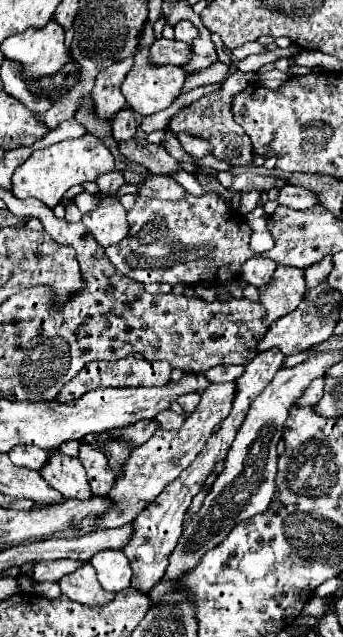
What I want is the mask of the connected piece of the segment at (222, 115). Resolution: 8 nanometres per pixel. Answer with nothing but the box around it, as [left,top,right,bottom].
[169,70,257,164]

